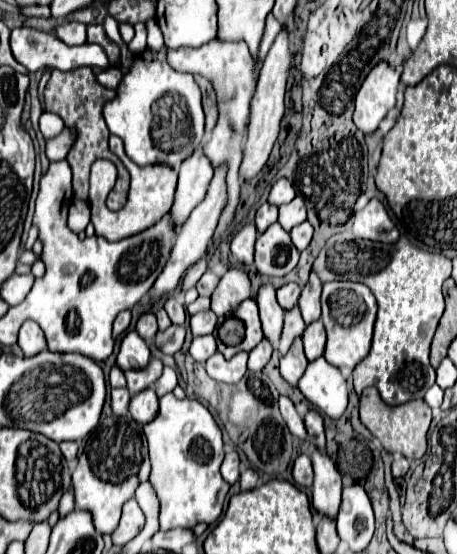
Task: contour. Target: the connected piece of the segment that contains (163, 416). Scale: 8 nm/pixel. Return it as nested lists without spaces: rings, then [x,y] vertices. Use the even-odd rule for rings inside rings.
[[[173,393],[159,399],[157,417],[143,427],[145,437],[149,441],[149,457],[151,457],[151,477],[149,483],[155,489],[159,499],[159,529],[193,529],[197,523],[215,523],[223,511],[223,501],[229,491],[229,483],[221,477],[219,467],[223,461],[223,439],[221,429],[209,409],[201,405],[197,399],[175,399]]]

